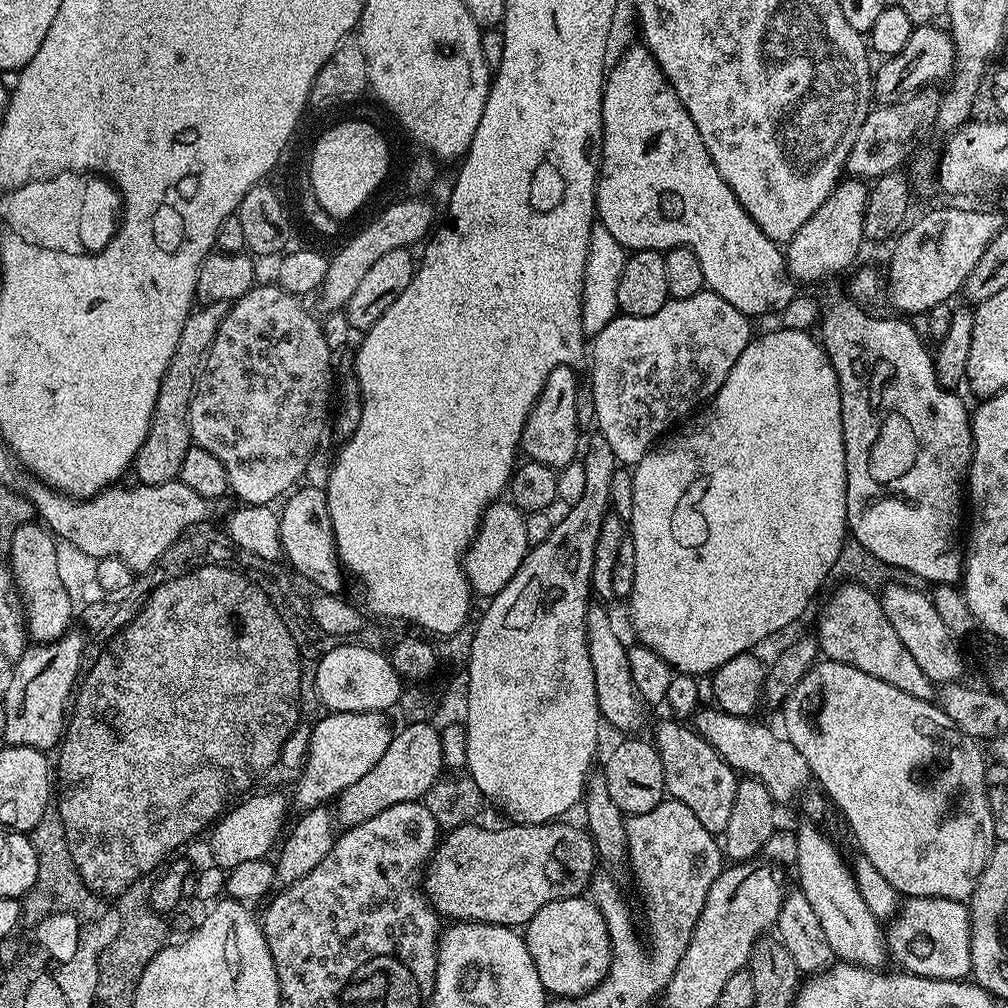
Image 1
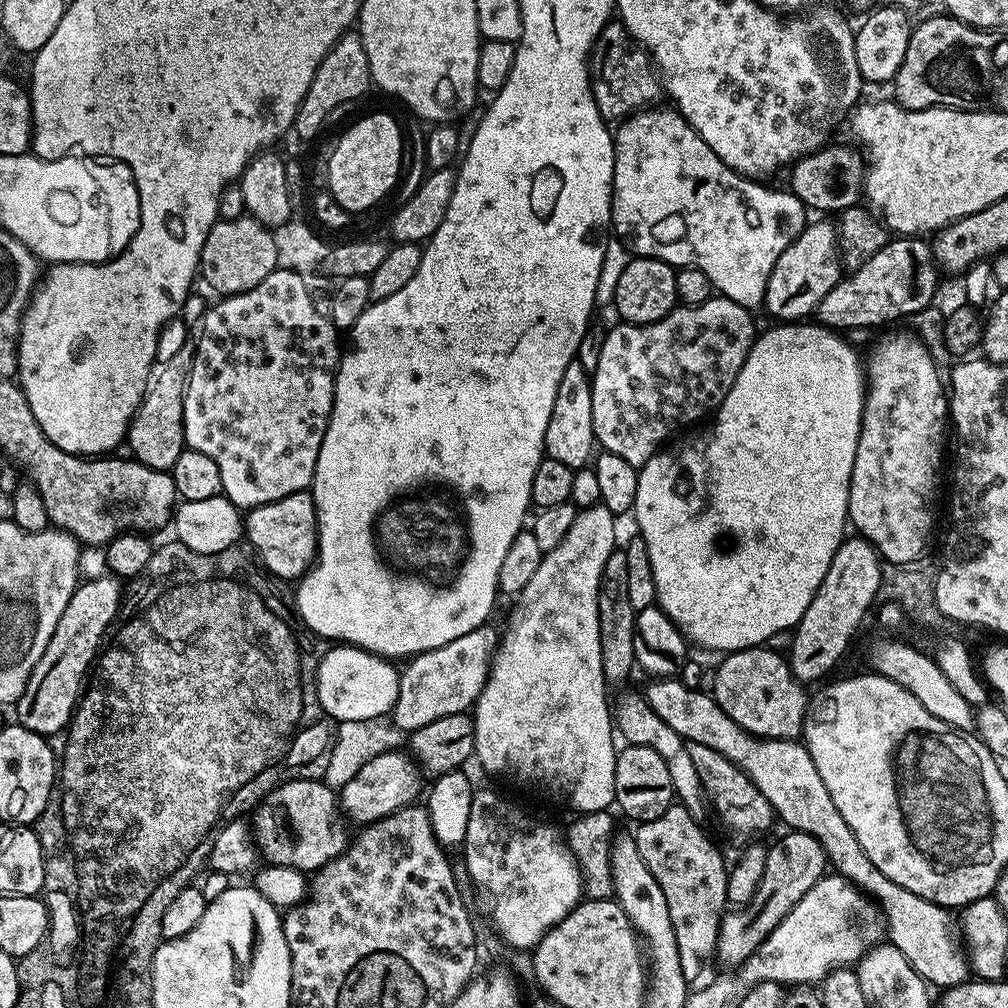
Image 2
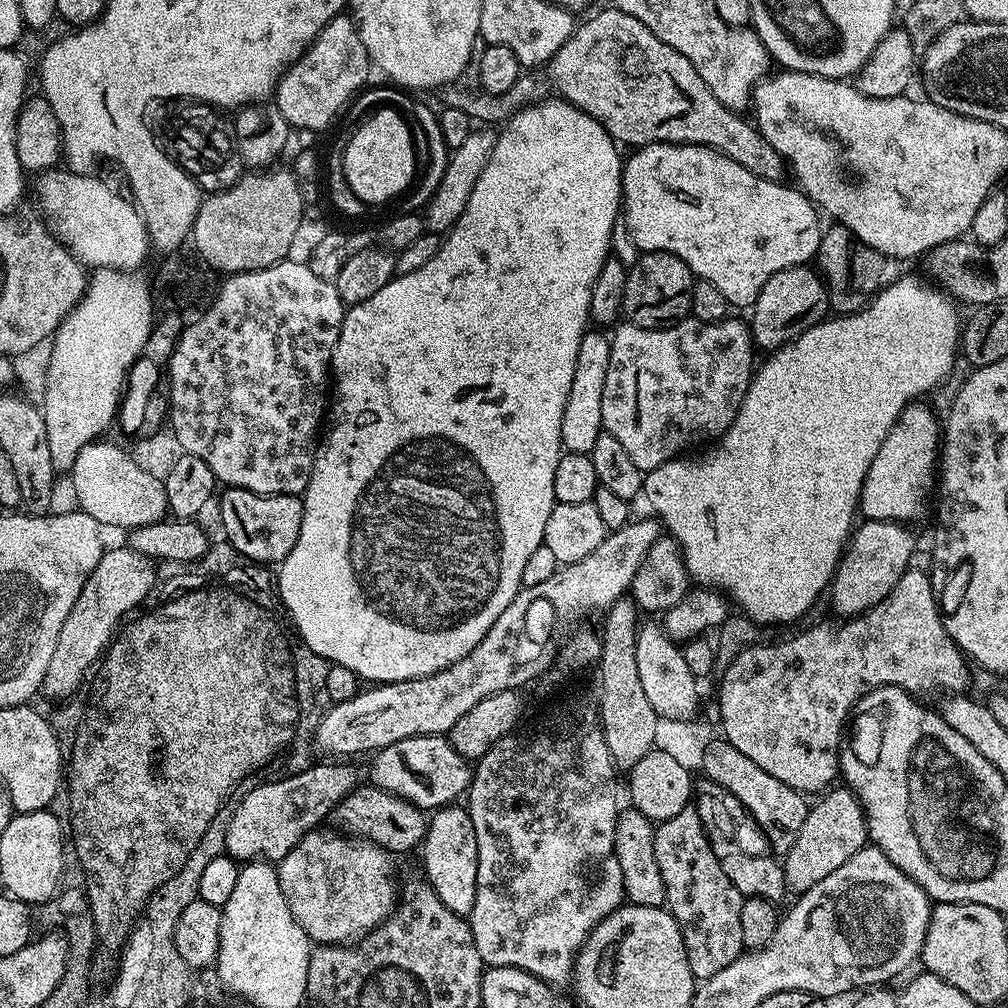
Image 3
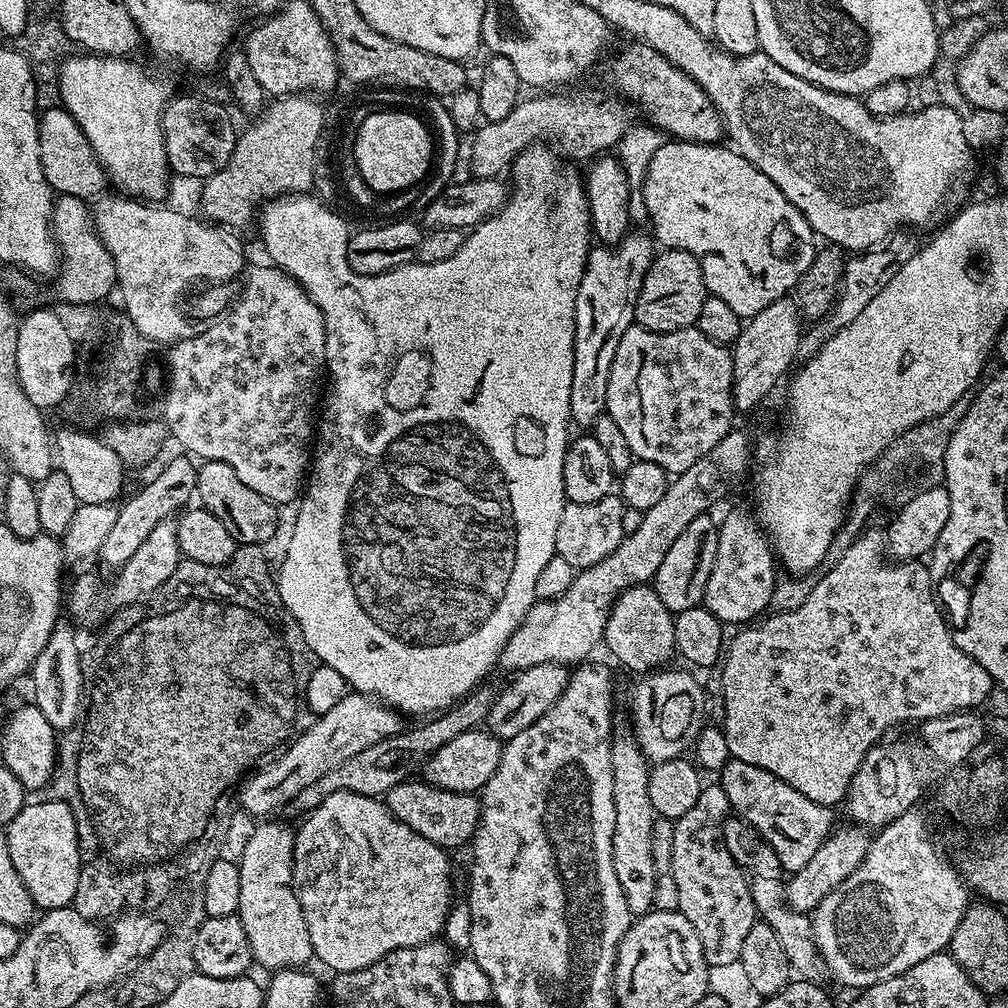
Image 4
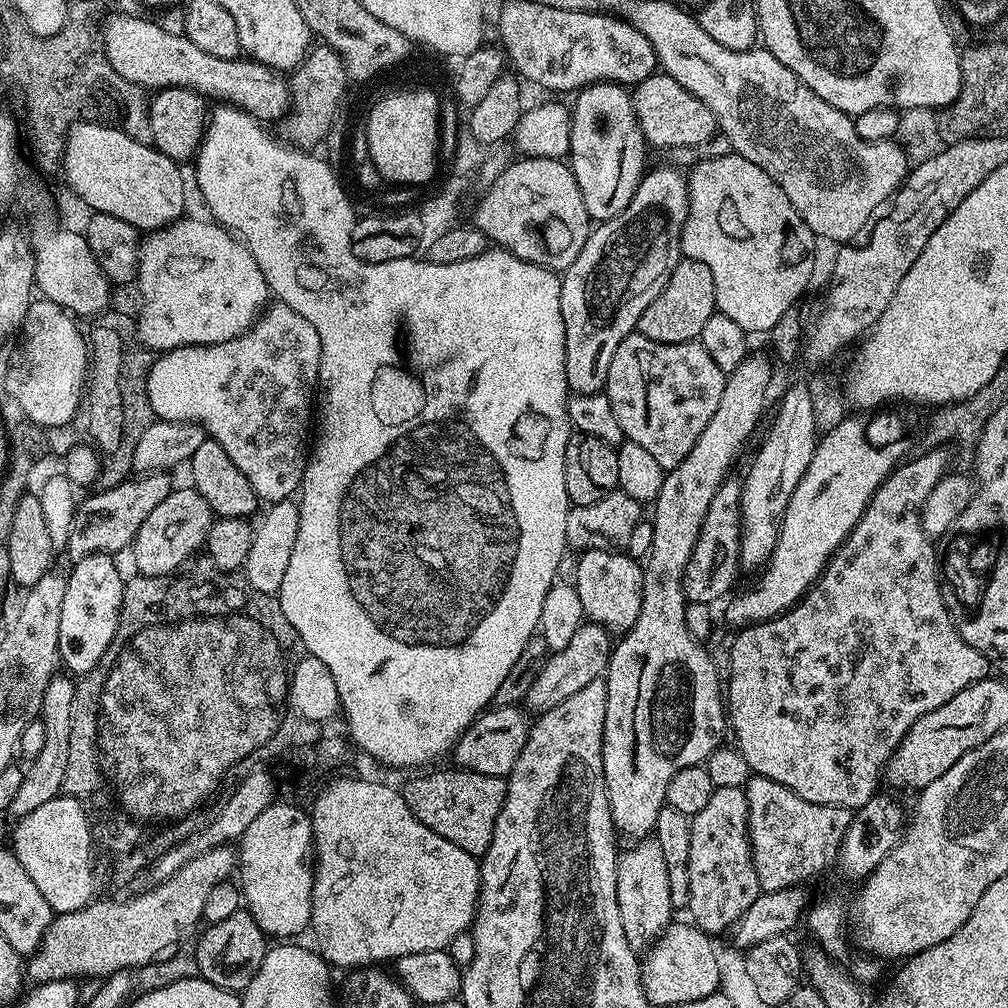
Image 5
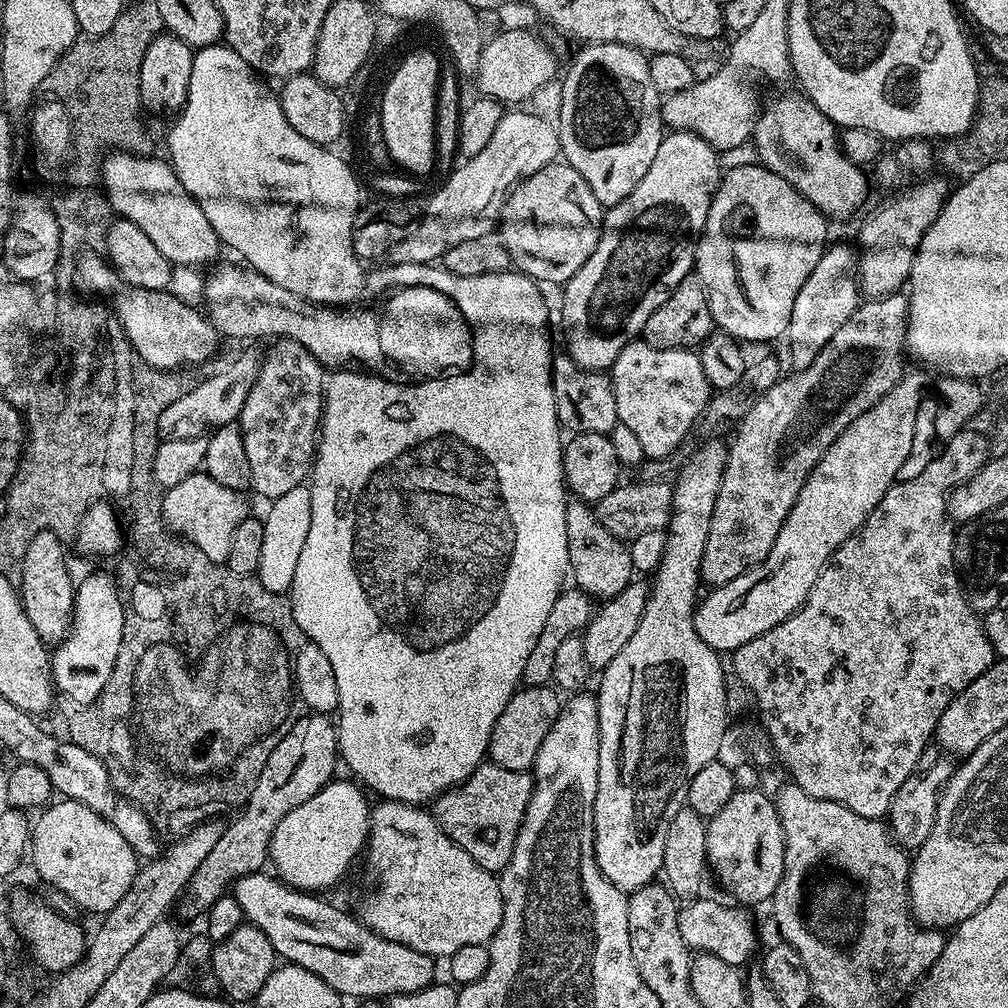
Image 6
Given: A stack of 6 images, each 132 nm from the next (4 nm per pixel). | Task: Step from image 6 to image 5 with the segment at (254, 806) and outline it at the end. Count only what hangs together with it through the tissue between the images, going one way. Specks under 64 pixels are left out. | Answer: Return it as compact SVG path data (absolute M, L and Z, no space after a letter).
M235 847L211 848L201 856L195 856L193 860L186 862L186 866L179 868L169 880L159 881L154 886L156 888L142 893L141 896L130 900L96 898L82 910L59 913L46 930L39 948L27 961L27 979L36 984L45 984L51 980L72 980L77 978L76 976L107 978L115 972L139 970L148 964L166 962L166 958L181 955L183 948L180 947L188 939L191 941L194 933L201 927L206 910L206 898L210 898L210 894L219 884L231 881L237 868L238 852Z

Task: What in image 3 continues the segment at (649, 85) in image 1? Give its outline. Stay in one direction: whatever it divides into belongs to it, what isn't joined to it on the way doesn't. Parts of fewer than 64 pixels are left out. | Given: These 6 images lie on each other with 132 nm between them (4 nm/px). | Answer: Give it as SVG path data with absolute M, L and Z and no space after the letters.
M645 144L637 147L633 152L636 153L624 160L624 194L622 197L622 223L630 230L630 238L634 238L636 247L640 249L641 253L669 252L682 258L682 262L686 262L686 266L690 266L693 276L706 282L714 282L714 286L718 286L718 290L722 290L722 294L726 294L728 303L733 309L751 309L755 305L758 294L762 294L762 286L766 286L769 276L778 274L781 268L799 268L807 265L819 252L822 216L816 205L800 191L799 187L787 188L787 183L758 178L754 174L750 174L750 170L746 170L746 166L701 144Z

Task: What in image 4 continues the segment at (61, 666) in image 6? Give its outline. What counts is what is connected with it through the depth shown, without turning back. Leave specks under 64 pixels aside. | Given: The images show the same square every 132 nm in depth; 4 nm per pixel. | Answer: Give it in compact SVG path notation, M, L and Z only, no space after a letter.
M173 455L172 460L159 469L161 472L145 488L138 489L125 504L122 504L120 517L114 521L114 527L107 532L106 538L102 538L98 559L106 567L112 568L111 570L119 570L127 560L134 558L138 546L142 546L142 542L150 538L150 530L154 530L158 522L179 513L189 503L187 500L191 501L195 497L196 470L197 465L187 455Z

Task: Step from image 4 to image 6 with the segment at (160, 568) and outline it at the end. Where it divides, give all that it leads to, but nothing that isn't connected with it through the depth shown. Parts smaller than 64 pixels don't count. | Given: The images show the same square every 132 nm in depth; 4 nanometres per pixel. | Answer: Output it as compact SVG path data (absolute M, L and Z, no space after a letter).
M201 470L178 482L178 486L167 489L163 495L162 513L167 527L202 550L216 564L227 565L234 532L250 515L250 508L244 501L245 493L221 486Z

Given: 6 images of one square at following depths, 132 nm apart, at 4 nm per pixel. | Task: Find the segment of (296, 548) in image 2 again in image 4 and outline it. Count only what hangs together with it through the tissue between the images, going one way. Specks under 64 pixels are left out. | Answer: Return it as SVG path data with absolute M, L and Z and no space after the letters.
M203 461L196 470L196 494L195 499L199 507L205 508L230 534L240 546L260 546L264 544L276 532L277 505L272 501L262 498L262 494L254 494L246 482L242 482L234 474L231 466L226 462Z

